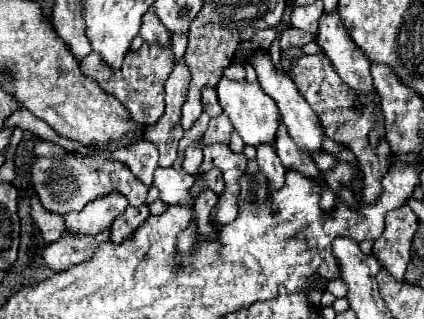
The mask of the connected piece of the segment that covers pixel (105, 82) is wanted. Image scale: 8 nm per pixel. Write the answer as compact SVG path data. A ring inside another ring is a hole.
M142 44L140 50L130 50L124 56L124 64L118 70L110 70L110 66L104 66L100 58L84 58L80 62L80 70L86 74L88 66L94 66L94 80L106 90L106 94L112 94L122 102L130 114L130 120L138 126L150 126L164 114L164 82L170 76L174 62L176 58L170 46L166 48L158 44ZM102 72L106 74L102 76Z

